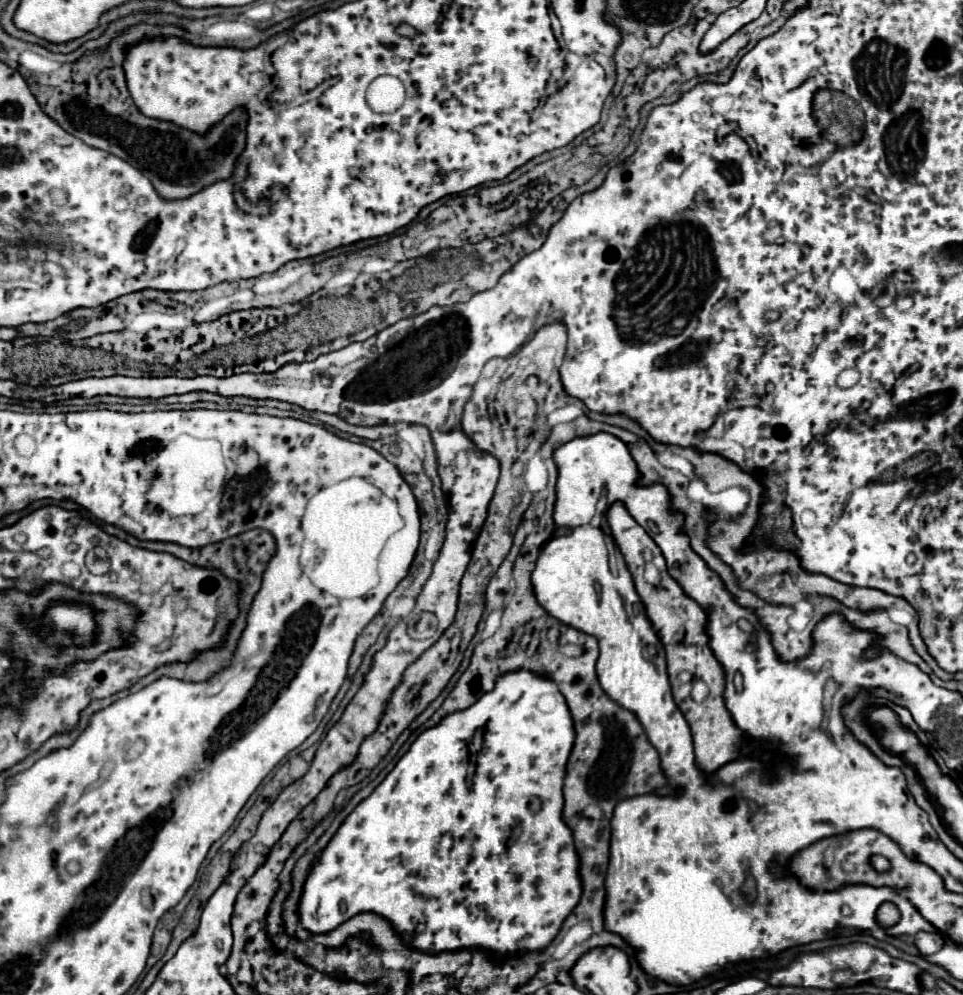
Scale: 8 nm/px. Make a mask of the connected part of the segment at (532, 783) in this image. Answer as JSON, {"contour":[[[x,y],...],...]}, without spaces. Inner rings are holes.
{"contour":[[[517,670],[501,676],[497,680],[497,686],[485,696],[481,696],[471,708],[449,714],[437,726],[419,734],[417,740],[411,744],[409,752],[397,762],[397,766],[387,774],[387,778],[371,792],[371,796],[367,796],[345,818],[337,834],[323,850],[321,858],[315,862],[305,882],[303,896],[299,902],[301,926],[313,934],[325,934],[359,912],[377,912],[383,918],[387,918],[401,936],[411,936],[415,946],[429,954],[439,954],[445,950],[459,950],[459,948],[485,948],[495,956],[495,960],[505,960],[529,950],[543,950],[557,936],[563,920],[569,916],[569,912],[577,906],[581,898],[579,858],[575,854],[573,834],[561,820],[561,808],[563,808],[561,788],[563,788],[565,764],[567,764],[573,740],[575,740],[575,730],[573,730],[573,720],[571,720],[567,702],[551,680],[539,678],[527,670]],[[477,732],[483,734],[483,746],[477,754],[471,756],[469,744]],[[419,926],[425,926],[427,932],[419,932],[417,930]]]}

